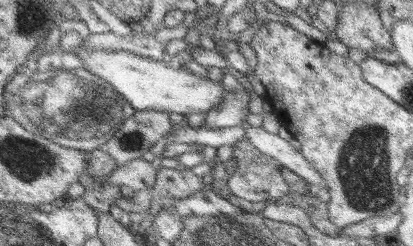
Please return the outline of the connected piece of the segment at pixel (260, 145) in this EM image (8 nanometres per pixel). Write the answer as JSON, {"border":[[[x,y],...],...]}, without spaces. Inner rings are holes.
{"border":[[[247,116],[239,125],[246,128],[246,130],[243,130],[245,140],[253,144],[258,152],[273,158],[281,167],[288,168],[305,182],[312,184],[312,188],[320,194],[325,195],[328,192],[328,186],[322,179],[320,172],[317,172],[313,165],[301,156],[299,150],[295,150],[287,140],[281,139],[278,135],[269,134],[262,126],[252,127],[246,120]]]}

